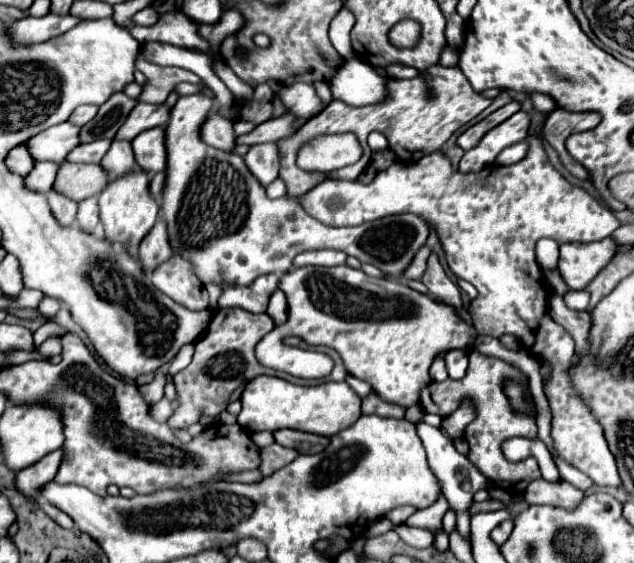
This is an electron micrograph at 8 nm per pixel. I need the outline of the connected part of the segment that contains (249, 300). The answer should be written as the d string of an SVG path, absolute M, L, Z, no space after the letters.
M265 274L259 276L251 286L228 286L218 299L217 309L241 307L254 314L264 313L271 294L277 288L277 280L279 278L275 274Z

